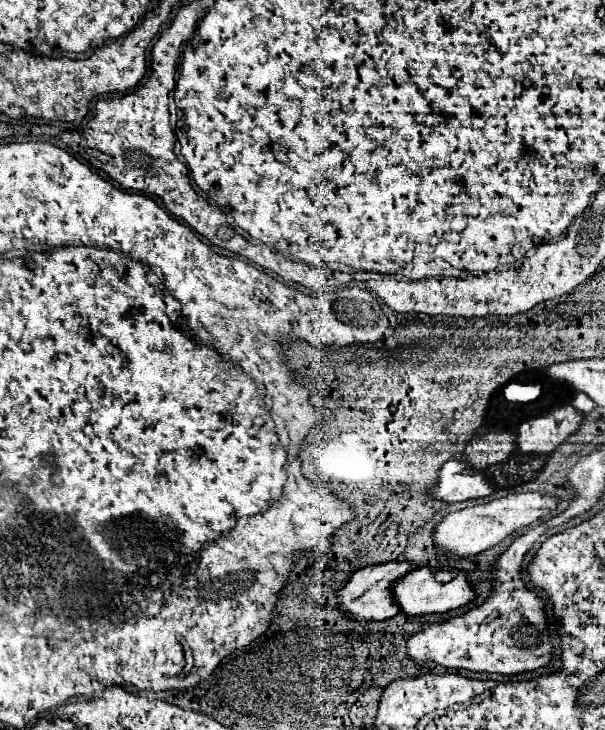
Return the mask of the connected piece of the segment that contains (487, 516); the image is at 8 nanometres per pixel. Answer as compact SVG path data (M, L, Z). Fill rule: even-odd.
M519 493L519 495L507 495L501 499L493 499L489 503L481 503L481 505L473 505L473 507L449 513L435 529L433 539L445 555L473 557L481 551L501 543L511 533L545 517L549 511L553 511L557 507L557 503L559 503L557 497L543 495L543 493Z

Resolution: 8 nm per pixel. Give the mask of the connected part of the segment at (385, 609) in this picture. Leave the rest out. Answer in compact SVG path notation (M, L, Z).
M389 561L389 563L383 563L383 565L363 567L361 571L355 571L351 575L349 583L337 591L341 611L349 619L357 619L357 621L371 621L371 619L373 621L383 621L383 619L395 617L401 611L401 607L393 599L393 591L391 591L393 583L399 581L401 577L405 577L413 569L417 569L417 565L411 563L411 561Z

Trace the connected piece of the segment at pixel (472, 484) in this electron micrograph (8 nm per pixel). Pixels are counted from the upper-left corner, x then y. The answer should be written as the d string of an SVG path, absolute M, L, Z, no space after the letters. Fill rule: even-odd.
M463 459L447 461L439 469L439 483L431 489L431 495L447 503L457 503L457 501L489 497L495 491L493 485L485 477L481 477L481 473L465 475L463 473L465 467L469 467L469 463Z

